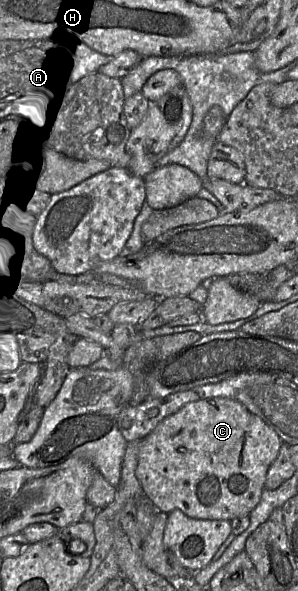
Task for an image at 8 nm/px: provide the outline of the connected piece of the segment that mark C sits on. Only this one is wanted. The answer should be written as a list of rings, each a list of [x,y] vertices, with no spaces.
[[[229,398],[200,399],[163,419],[140,440],[135,475],[143,494],[158,511],[169,513],[179,509],[191,518],[232,520],[249,515],[258,504],[266,473],[282,443],[273,429],[240,402]]]

